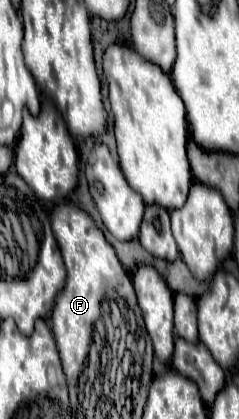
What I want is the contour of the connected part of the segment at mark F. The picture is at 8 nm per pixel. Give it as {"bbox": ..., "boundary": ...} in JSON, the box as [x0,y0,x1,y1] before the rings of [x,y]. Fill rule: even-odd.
{"bbox":[50,201,136,399],"boundary":[[[66,201],[54,207],[52,211],[52,231],[56,235],[58,247],[64,257],[66,265],[66,287],[56,297],[56,305],[50,317],[50,327],[60,351],[62,369],[68,381],[69,399],[78,399],[78,381],[90,351],[90,341],[94,333],[94,323],[100,317],[102,303],[108,299],[114,299],[116,295],[122,295],[128,303],[128,307],[134,311],[136,295],[130,277],[122,269],[114,247],[106,241],[104,233],[96,227],[92,217],[82,211],[78,205]]]}

